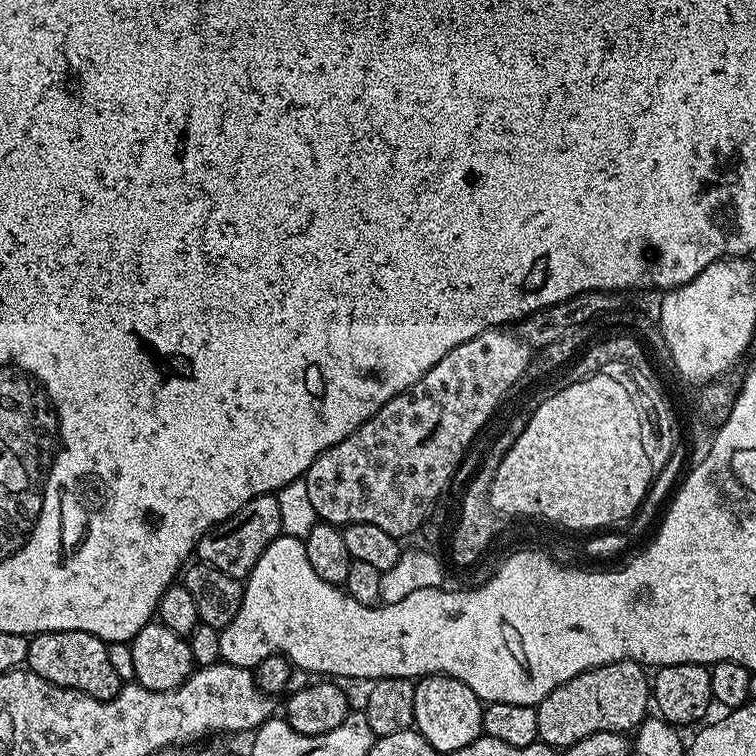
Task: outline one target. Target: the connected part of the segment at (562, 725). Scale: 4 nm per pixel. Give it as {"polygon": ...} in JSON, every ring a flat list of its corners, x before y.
{"polygon":[[618,660,614,664,586,670,555,688,541,704,535,705,539,743,563,750,590,734,628,734,639,728,650,712,650,676,644,672,647,672,645,665,632,660]]}

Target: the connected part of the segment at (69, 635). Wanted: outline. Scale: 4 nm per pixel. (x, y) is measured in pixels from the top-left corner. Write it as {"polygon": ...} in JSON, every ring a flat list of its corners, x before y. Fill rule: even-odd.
{"polygon":[[37,632,28,642,27,671,59,688,69,688,95,700,109,700,120,693,122,681,110,663,108,644,85,632]]}

